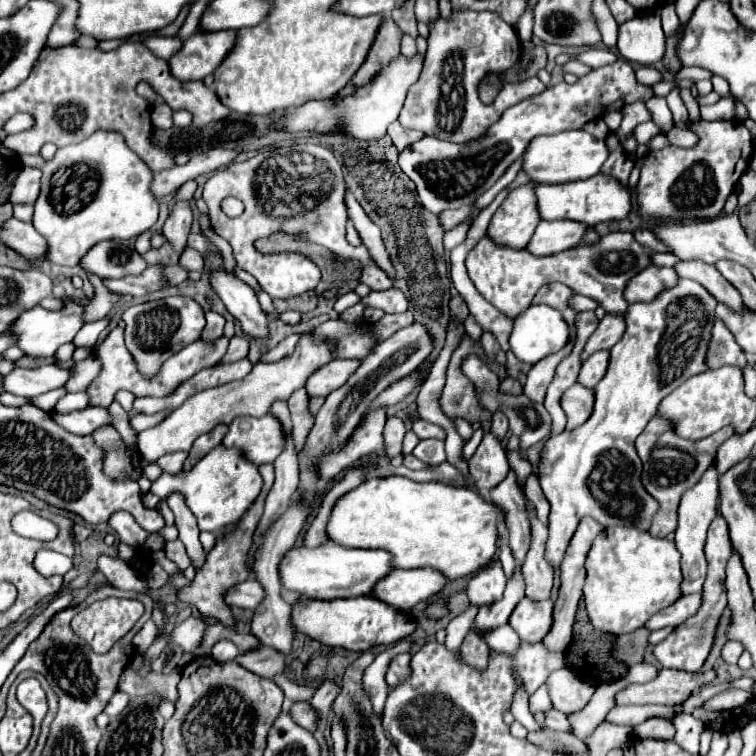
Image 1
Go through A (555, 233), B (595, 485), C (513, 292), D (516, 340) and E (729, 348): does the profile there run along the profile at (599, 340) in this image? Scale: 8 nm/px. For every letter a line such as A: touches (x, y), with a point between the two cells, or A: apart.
A: apart
B: touches (623, 331)
C: touches (615, 313)
D: apart
E: apart

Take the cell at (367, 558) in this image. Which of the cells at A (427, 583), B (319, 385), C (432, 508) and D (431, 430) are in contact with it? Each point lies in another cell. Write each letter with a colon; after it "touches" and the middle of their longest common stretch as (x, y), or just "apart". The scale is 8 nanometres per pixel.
A: touches (377, 581)
B: apart
C: touches (365, 548)
D: apart

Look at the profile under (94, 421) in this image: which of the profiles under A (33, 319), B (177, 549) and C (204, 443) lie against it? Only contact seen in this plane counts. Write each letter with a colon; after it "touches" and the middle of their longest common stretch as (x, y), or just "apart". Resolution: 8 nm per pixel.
A: apart
B: apart
C: apart

